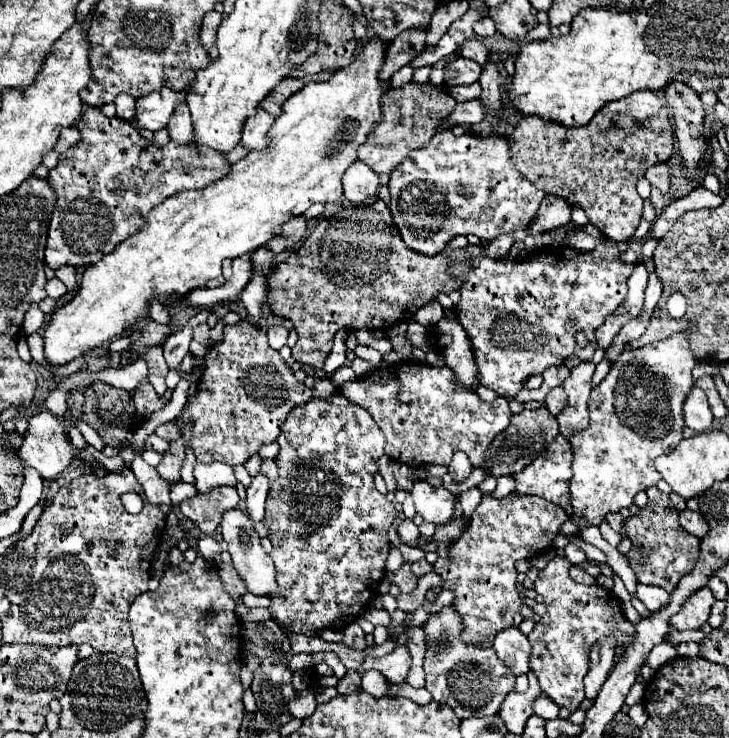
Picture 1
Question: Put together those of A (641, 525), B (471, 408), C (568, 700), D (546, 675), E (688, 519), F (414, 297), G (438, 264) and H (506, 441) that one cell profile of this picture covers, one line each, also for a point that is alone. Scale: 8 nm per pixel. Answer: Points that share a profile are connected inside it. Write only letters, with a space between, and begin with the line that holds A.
A
B
C D
E
F G
H

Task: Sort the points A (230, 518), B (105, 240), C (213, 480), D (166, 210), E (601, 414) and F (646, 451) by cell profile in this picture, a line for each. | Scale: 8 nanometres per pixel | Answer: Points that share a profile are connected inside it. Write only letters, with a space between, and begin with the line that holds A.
A
B
C
D
E F

